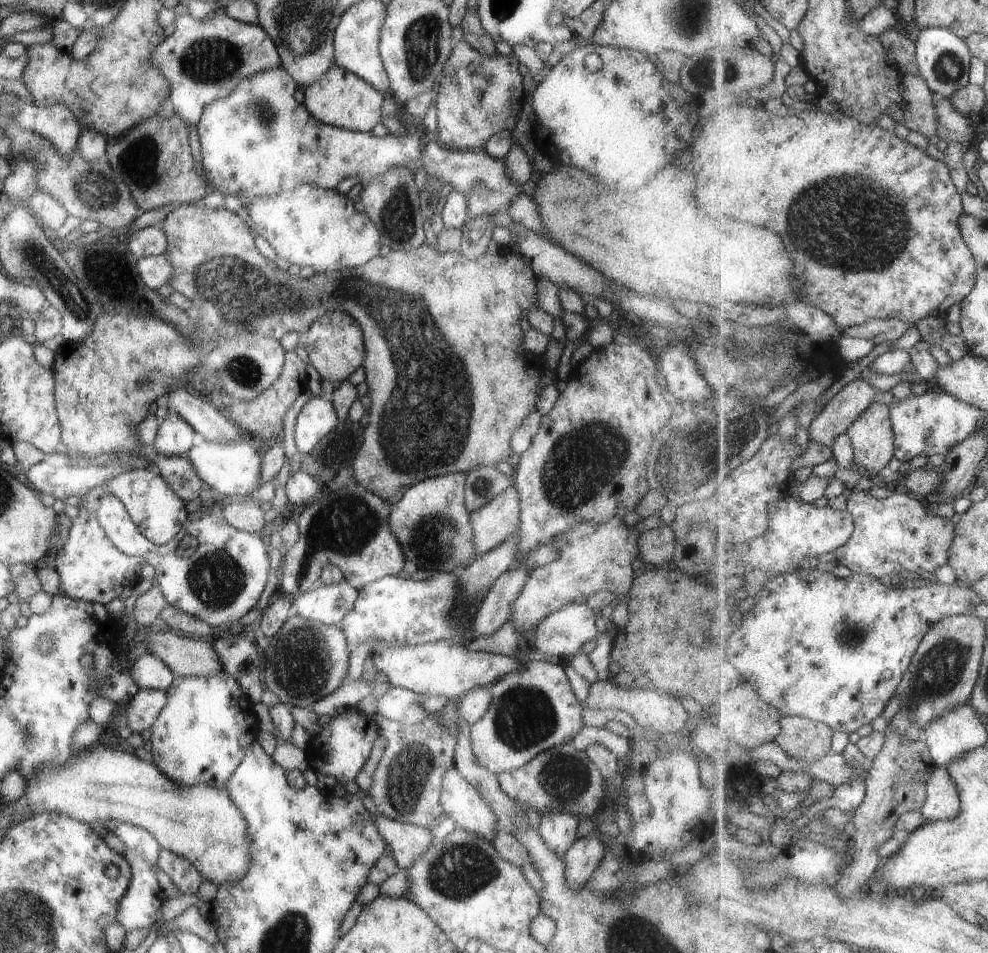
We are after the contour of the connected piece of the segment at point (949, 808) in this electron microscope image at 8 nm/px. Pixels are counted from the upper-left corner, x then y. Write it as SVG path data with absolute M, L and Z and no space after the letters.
M934 768L928 780L927 792L921 812L929 822L952 819L960 815L960 792L947 768Z

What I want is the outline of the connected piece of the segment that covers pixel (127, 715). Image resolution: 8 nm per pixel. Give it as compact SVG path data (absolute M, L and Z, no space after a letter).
M137 689L125 708L123 723L132 732L141 733L155 722L166 701L165 691L157 689Z

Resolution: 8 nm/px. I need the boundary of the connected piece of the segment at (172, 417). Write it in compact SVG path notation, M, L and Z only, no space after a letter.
M170 413L157 427L155 438L149 447L161 456L185 456L193 436L195 431L177 414Z

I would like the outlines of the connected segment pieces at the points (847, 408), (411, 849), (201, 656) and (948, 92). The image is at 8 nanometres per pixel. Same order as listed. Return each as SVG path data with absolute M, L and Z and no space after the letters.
M865 378L845 385L811 423L809 438L828 448L877 400L880 394Z
M370 814L387 848L395 861L396 870L406 869L427 848L432 840L430 828L391 820L386 816Z
M148 629L137 639L146 640L146 652L154 654L174 674L174 676L206 677L221 671L220 662L212 649L210 639L194 639L176 632L156 632Z
M924 28L916 40L916 47L920 71L935 94L951 99L960 88L970 83L972 52L965 38L959 36L952 28Z

